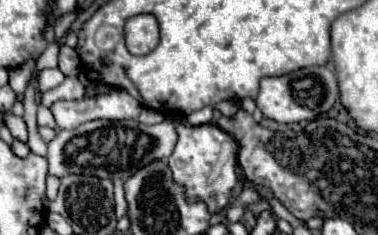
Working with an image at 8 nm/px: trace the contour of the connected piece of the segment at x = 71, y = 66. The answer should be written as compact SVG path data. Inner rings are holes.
M60 45L60 55L58 55L58 69L66 75L66 77L72 77L72 75L78 75L80 73L80 57L78 53L68 47L68 45Z

